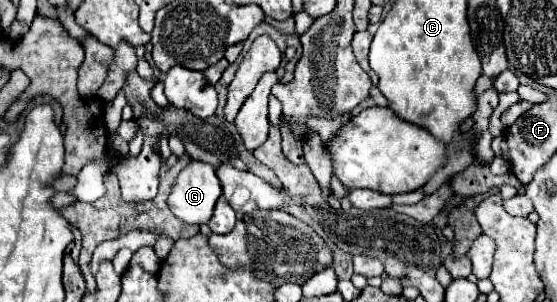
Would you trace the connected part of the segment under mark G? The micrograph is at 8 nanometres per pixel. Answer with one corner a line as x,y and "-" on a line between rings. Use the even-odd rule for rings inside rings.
191,161
177,177
169,195
169,209
185,223
203,225
211,219
221,185
215,169
201,161

